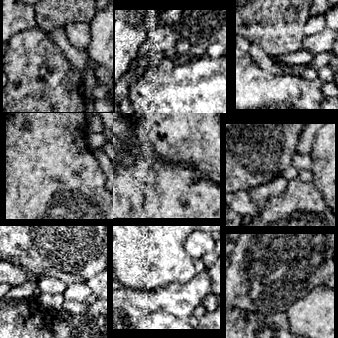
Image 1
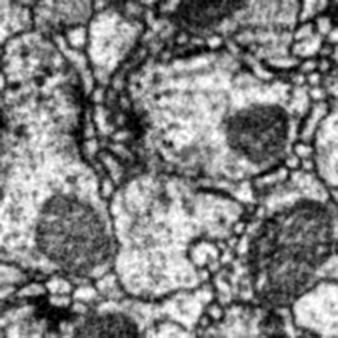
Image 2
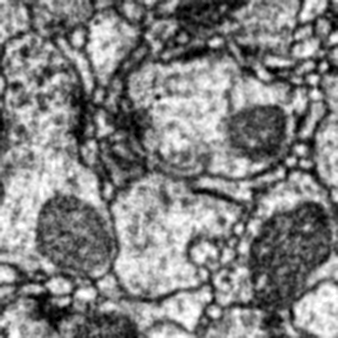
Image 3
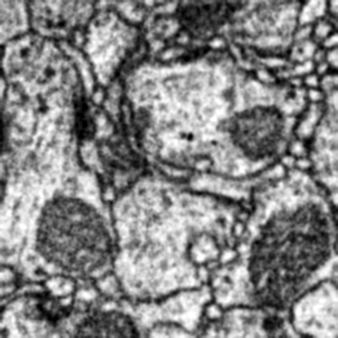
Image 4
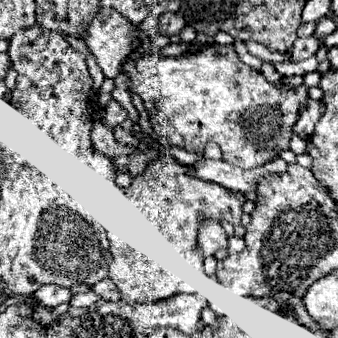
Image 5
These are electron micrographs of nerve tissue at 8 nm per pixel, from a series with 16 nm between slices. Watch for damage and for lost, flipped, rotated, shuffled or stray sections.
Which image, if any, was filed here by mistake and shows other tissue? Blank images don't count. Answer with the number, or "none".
none

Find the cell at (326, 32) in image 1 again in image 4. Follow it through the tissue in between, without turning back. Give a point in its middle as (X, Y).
(301, 52)

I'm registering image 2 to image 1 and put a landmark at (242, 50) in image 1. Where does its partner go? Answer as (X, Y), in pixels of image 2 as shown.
(232, 54)

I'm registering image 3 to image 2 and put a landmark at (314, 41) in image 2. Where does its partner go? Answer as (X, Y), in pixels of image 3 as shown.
(314, 41)

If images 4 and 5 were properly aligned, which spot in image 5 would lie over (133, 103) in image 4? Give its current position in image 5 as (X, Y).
(142, 92)

